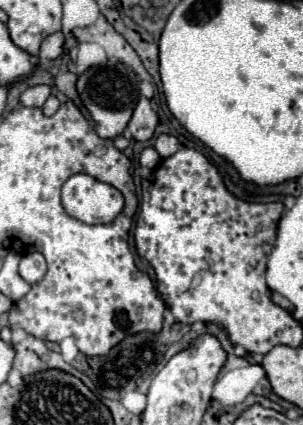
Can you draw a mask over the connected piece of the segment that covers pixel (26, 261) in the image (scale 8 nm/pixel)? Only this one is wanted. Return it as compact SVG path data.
M32 252L32 254L22 256L18 272L28 284L40 282L44 278L44 274L46 274L46 260L44 260L44 256L40 252Z

